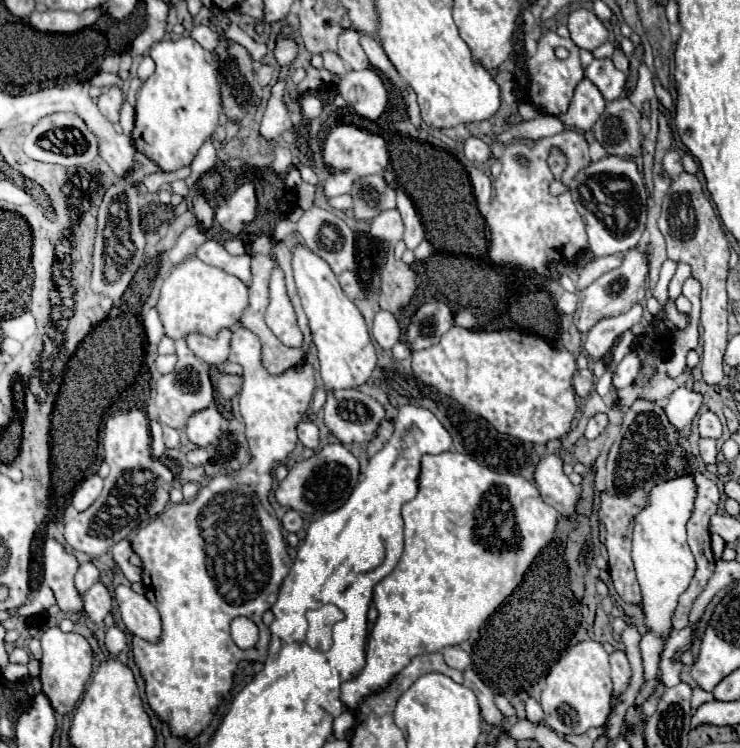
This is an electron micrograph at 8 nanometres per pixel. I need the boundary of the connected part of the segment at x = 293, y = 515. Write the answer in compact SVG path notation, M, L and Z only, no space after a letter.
M287 510L281 522L283 522L283 528L285 528L287 532L299 532L299 530L303 528L303 518L301 518L301 514L295 512L295 510Z

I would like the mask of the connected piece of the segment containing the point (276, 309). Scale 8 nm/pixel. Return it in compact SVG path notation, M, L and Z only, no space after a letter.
M275 266L271 272L271 302L267 306L265 320L271 332L285 346L291 346L291 348L303 346L303 334L297 326L293 304L285 292L285 274L279 266Z

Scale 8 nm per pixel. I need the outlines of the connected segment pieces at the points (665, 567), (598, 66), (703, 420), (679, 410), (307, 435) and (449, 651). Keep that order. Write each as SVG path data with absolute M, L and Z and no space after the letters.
M681 476L677 480L669 480L659 484L649 494L649 504L639 512L635 518L635 532L633 532L633 564L637 572L637 580L643 592L643 614L649 632L641 638L641 656L645 668L645 686L637 696L637 704L625 714L627 724L639 724L639 712L645 696L653 692L659 676L659 654L665 646L665 640L671 632L671 618L673 608L677 606L677 598L689 586L695 574L695 558L687 544L685 524L691 516L695 500L695 484L693 476Z
M609 58L593 60L585 70L585 76L601 90L607 102L617 100L625 88L625 74L613 66Z
M703 410L699 414L699 432L703 438L709 436L709 438L717 440L721 436L721 422L711 410Z
M679 388L671 394L671 398L665 406L669 422L679 430L683 444L687 444L689 424L697 416L701 404L703 404L703 396L693 392L693 388Z
M303 420L297 426L297 434L299 434L299 442L311 450L317 450L319 446L319 430L315 426L315 422L311 420Z
M449 646L449 648L445 648L441 654L443 654L445 662L447 662L451 668L465 670L465 668L471 664L469 654L467 654L467 652L463 652L459 646Z

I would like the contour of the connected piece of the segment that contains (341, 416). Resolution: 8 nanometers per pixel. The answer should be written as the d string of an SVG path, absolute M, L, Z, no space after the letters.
M329 390L327 392L327 402L323 406L325 412L325 424L327 428L343 442L343 444L351 444L351 442L369 442L371 438L375 438L379 420L385 416L383 406L373 400L371 396L359 392L359 390Z

